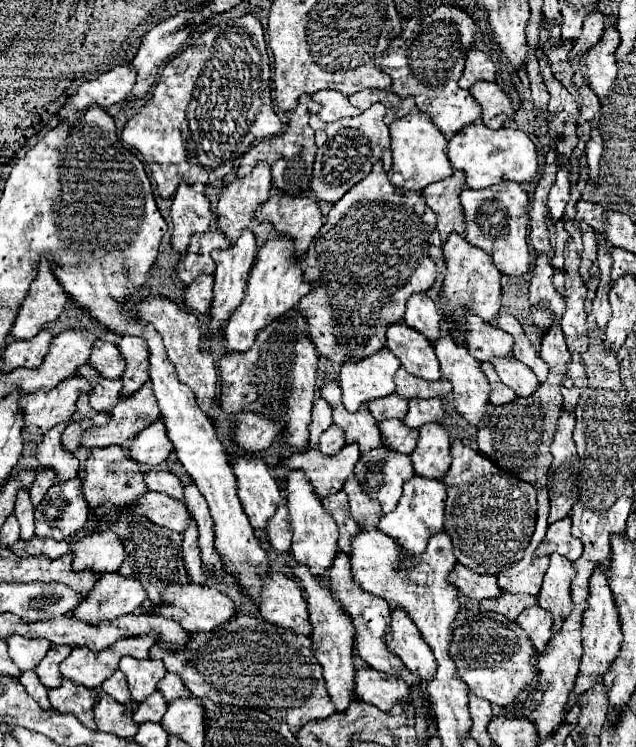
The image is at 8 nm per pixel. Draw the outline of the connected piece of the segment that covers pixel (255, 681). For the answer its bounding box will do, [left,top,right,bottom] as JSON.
[149,615,337,729]

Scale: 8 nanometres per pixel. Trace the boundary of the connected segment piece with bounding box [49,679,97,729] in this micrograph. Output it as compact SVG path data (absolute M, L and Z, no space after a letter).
M63 679L59 687L49 689L51 707L63 713L73 713L89 729L95 729L95 721L93 721L95 699L97 699L95 689L87 689L69 679Z

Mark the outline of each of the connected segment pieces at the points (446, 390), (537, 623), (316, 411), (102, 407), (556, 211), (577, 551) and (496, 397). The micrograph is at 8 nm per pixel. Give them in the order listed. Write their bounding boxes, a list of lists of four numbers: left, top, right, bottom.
[[395,367,451,399],[517,605,553,653],[309,399,331,447],[77,363,123,411],[549,167,569,221],[539,517,583,561],[481,363,515,405]]

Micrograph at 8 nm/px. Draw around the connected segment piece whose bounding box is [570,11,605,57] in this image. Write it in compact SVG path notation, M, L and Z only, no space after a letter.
M593 11L591 15L587 15L585 23L583 23L583 33L581 37L575 41L570 56L572 57L585 57L589 53L589 49L601 41L605 31L603 25L603 15L599 11Z

